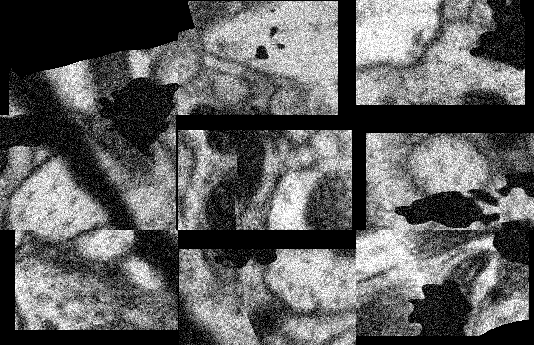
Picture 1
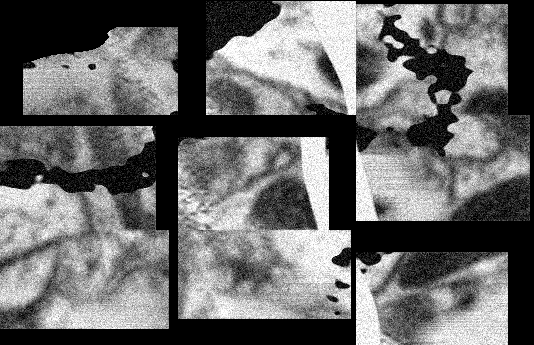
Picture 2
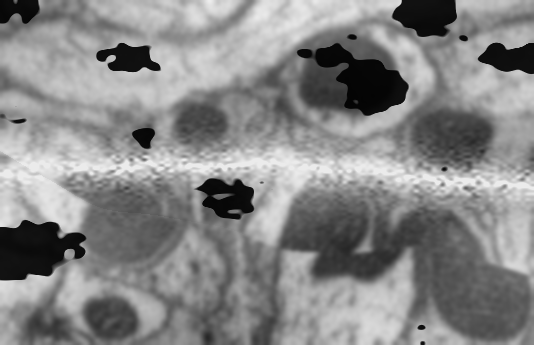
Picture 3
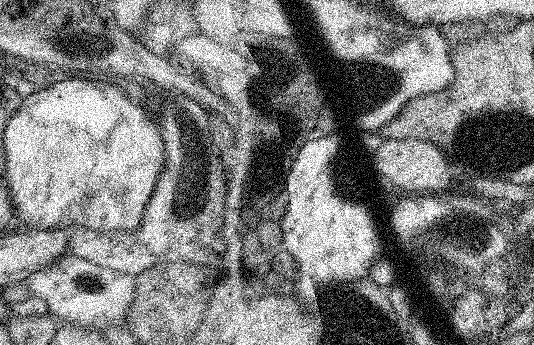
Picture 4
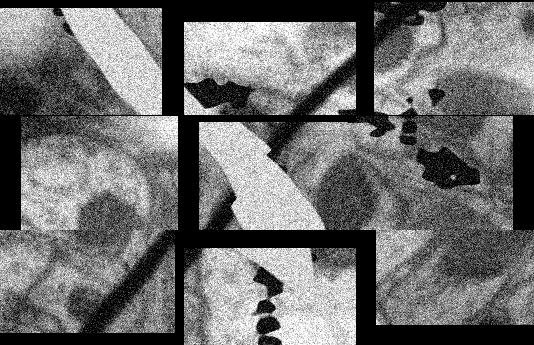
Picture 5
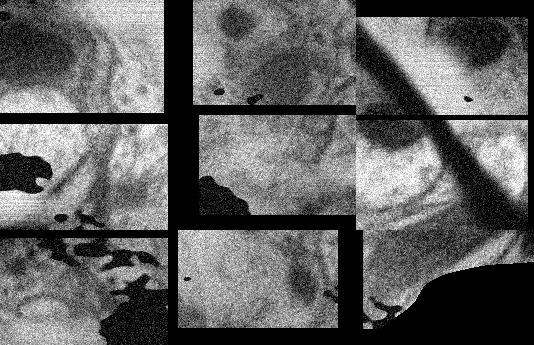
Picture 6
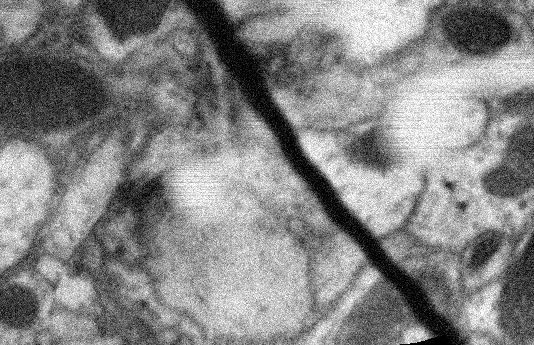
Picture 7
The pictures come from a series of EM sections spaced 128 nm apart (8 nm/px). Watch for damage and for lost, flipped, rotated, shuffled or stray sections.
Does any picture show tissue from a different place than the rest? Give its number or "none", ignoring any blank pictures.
none

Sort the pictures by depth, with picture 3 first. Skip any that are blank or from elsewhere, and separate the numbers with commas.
3, 5, 4, 2, 1, 6, 7

